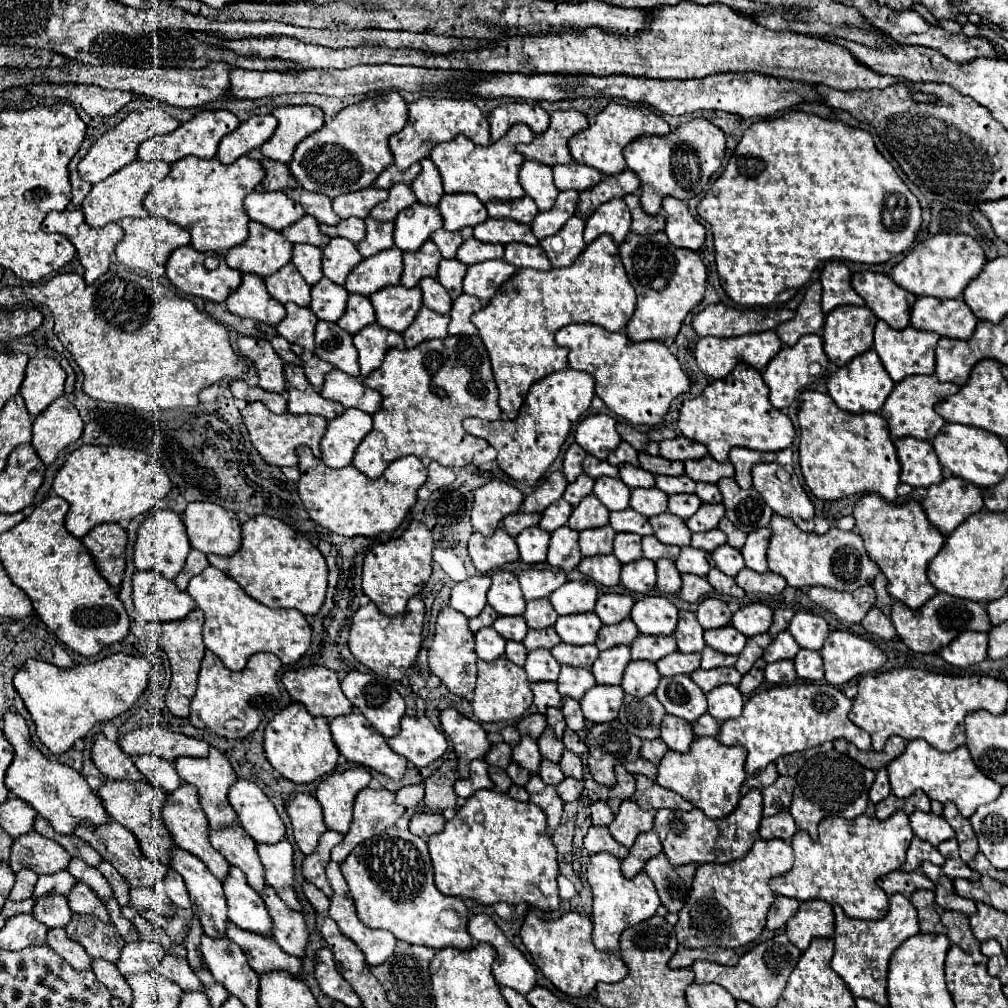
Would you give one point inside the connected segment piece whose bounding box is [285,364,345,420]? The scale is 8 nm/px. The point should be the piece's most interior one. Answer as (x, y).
(302, 398)

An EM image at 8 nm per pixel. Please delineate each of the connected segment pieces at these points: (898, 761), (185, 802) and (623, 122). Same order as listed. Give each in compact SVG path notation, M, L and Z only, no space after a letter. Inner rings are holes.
M911 740L907 742L905 754L895 758L887 766L887 772L889 772L891 792L895 796L907 798L915 790L923 790L929 796L929 800L937 800L941 804L953 802L965 818L975 814L979 806L995 802L1001 794L1001 786L979 772L965 746L959 746L955 752L939 752L933 746L929 746L925 740Z
M181 784L175 792L167 794L167 802L161 808L161 818L165 820L175 844L187 852L191 852L193 856L197 856L199 860L205 862L205 866L211 870L211 874L223 882L223 878L229 874L229 862L209 844L209 822L207 816L203 814L203 808L199 806L199 794L195 790L195 786L191 784Z
M609 102L597 114L597 120L595 120L593 126L577 132L569 140L569 150L571 150L571 156L579 164L591 166L591 168L603 172L605 176L615 176L615 174L625 170L623 148L627 144L631 144L635 138L645 136L645 134L659 134L659 136L669 134L669 124L649 108L635 108L635 106L623 106L623 104L617 104L617 102Z

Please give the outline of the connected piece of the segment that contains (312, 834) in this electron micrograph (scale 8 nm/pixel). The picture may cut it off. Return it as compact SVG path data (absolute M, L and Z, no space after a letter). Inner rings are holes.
M291 794L285 800L285 810L293 824L293 834L299 850L307 856L317 848L319 836L327 830L317 798L309 794Z

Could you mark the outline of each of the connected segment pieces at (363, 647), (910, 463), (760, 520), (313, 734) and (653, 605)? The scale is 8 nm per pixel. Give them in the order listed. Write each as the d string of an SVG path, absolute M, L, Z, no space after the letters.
M411 598L407 602L407 608L399 616L385 616L379 612L379 608L369 602L361 606L351 622L349 632L349 648L351 654L367 666L371 672L389 678L389 680L401 680L405 670L415 664L417 652L421 648L421 630L423 630L423 618L425 618L425 606L421 598Z
M899 438L895 440L895 446L901 462L901 482L913 488L927 488L943 480L941 464L931 442L923 442L917 438Z
M721 478L717 486L723 494L723 506L727 510L725 516L737 528L741 528L743 532L753 532L757 528L769 526L773 510L763 502L757 490L739 488L735 478Z
M293 702L281 710L265 728L265 756L271 766L295 784L309 784L329 774L339 758L339 750L333 744L329 724L325 718L311 716L303 704Z
M645 596L635 602L631 620L637 624L641 634L667 636L677 628L677 608L665 596Z

